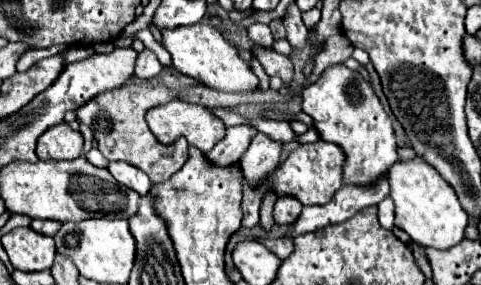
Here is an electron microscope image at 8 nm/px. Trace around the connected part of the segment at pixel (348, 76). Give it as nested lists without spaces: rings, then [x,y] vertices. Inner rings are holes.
[[[344,64],[328,66],[320,78],[306,86],[302,110],[314,118],[314,128],[322,140],[340,144],[346,154],[344,182],[346,184],[370,184],[388,172],[388,166],[398,160],[396,136],[390,116],[384,112],[372,86],[354,70]]]

